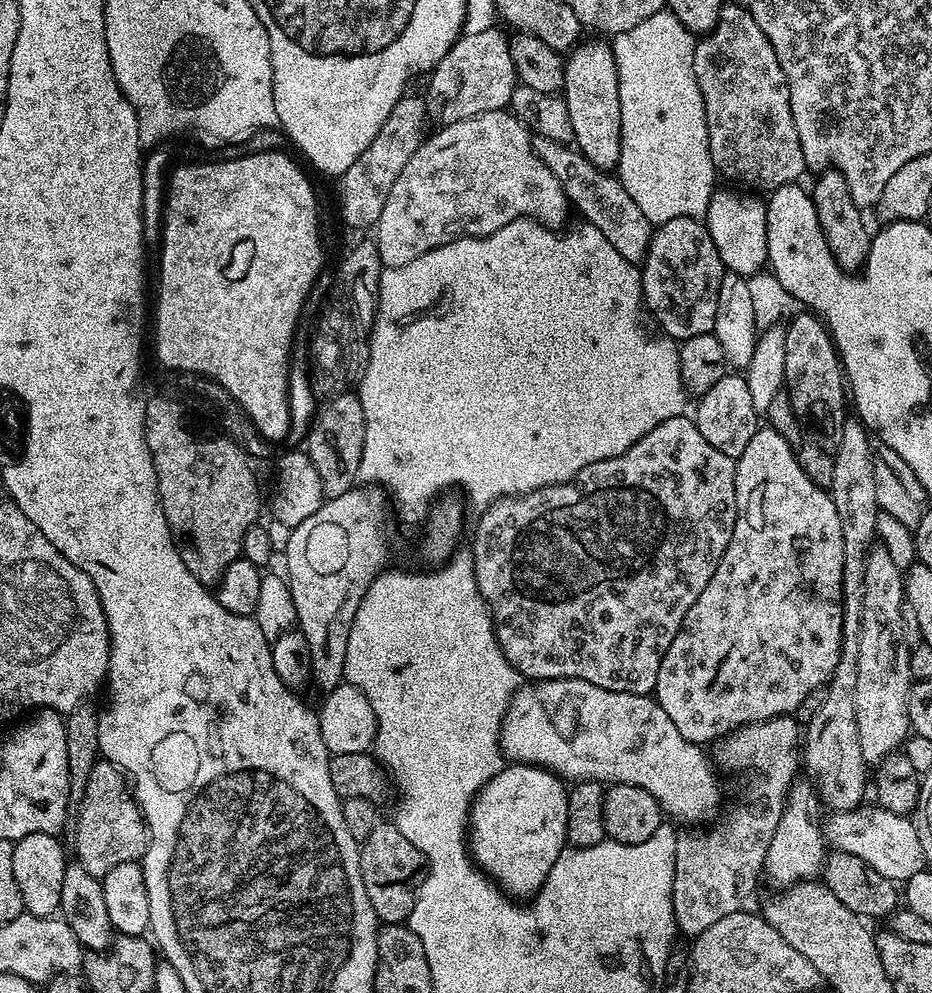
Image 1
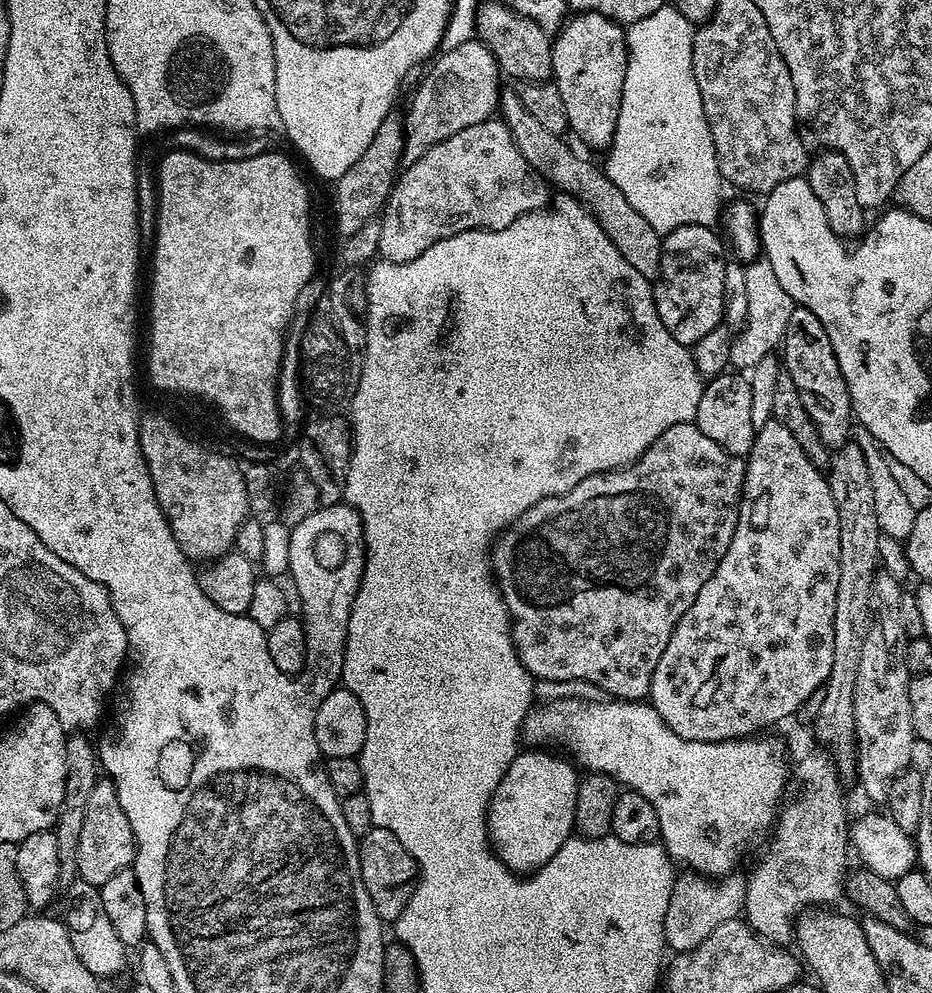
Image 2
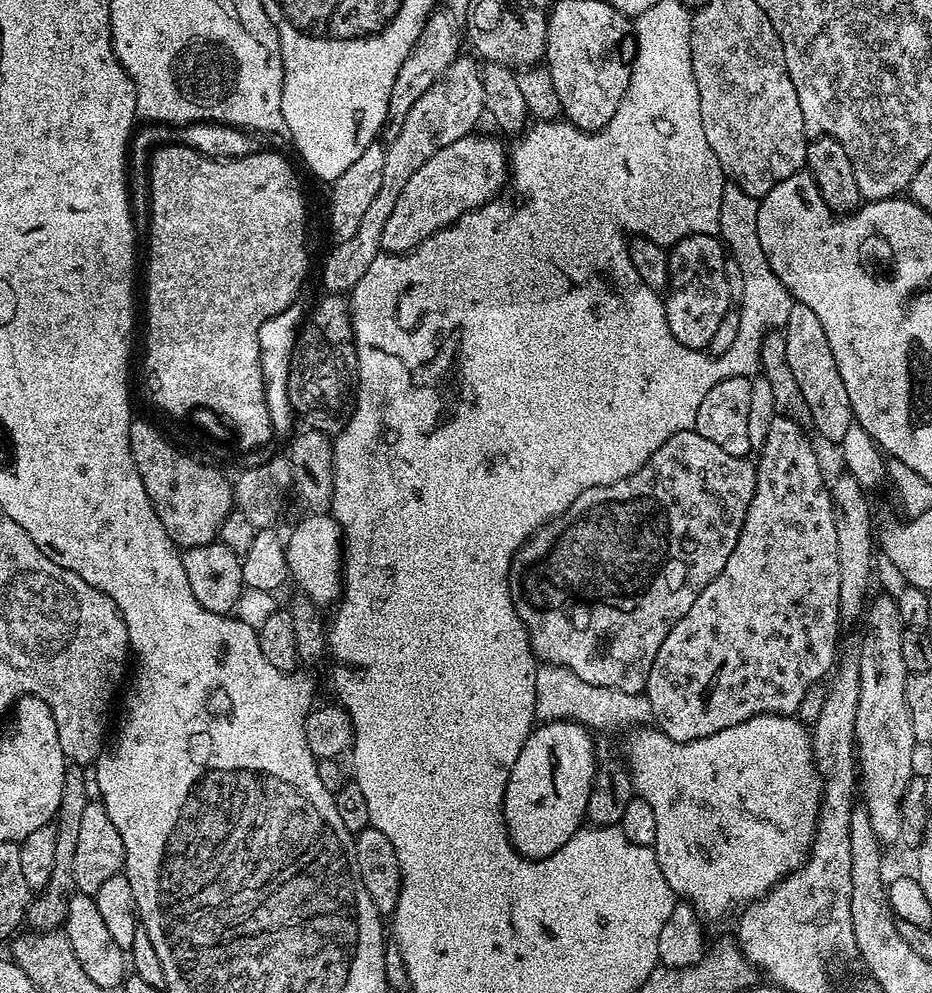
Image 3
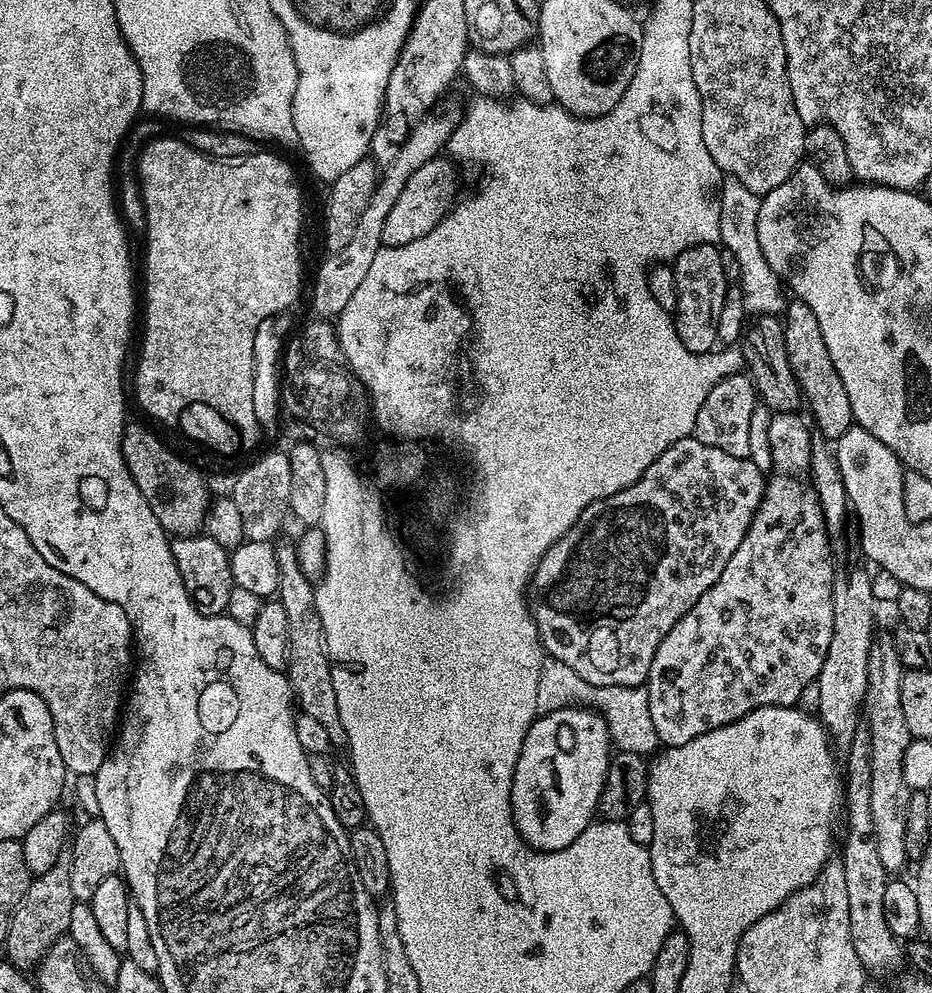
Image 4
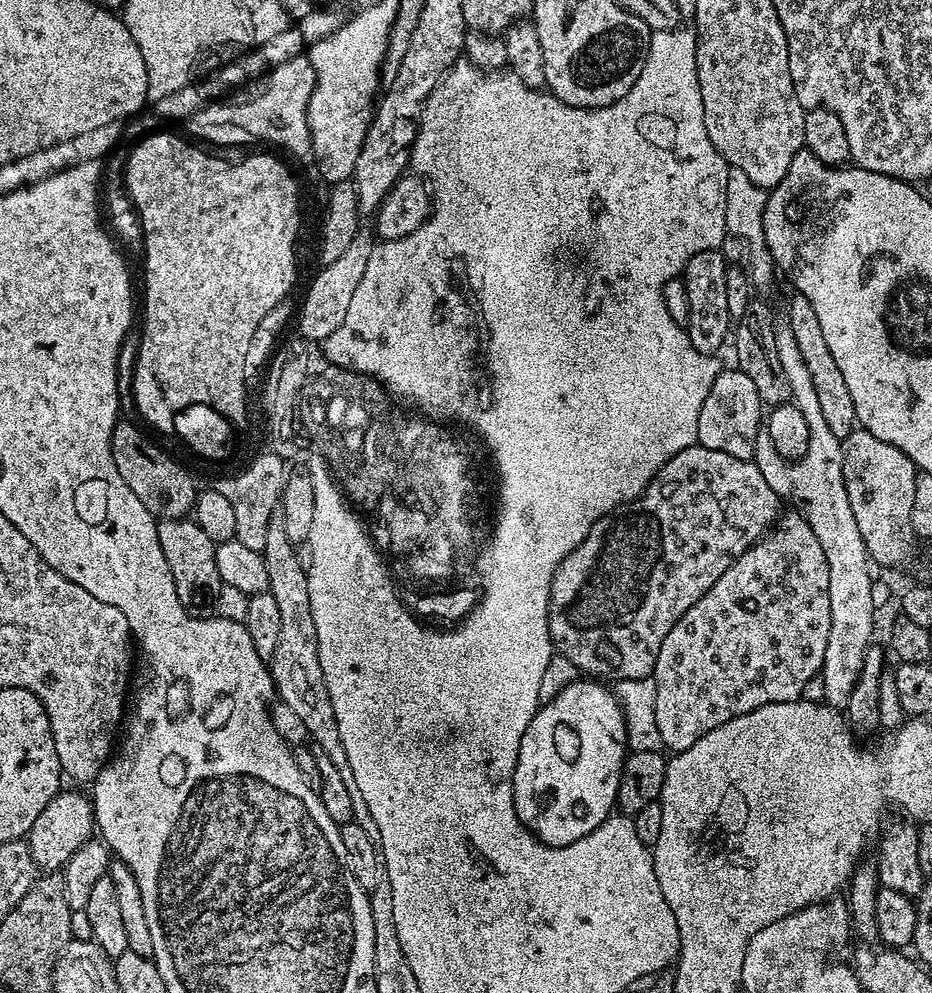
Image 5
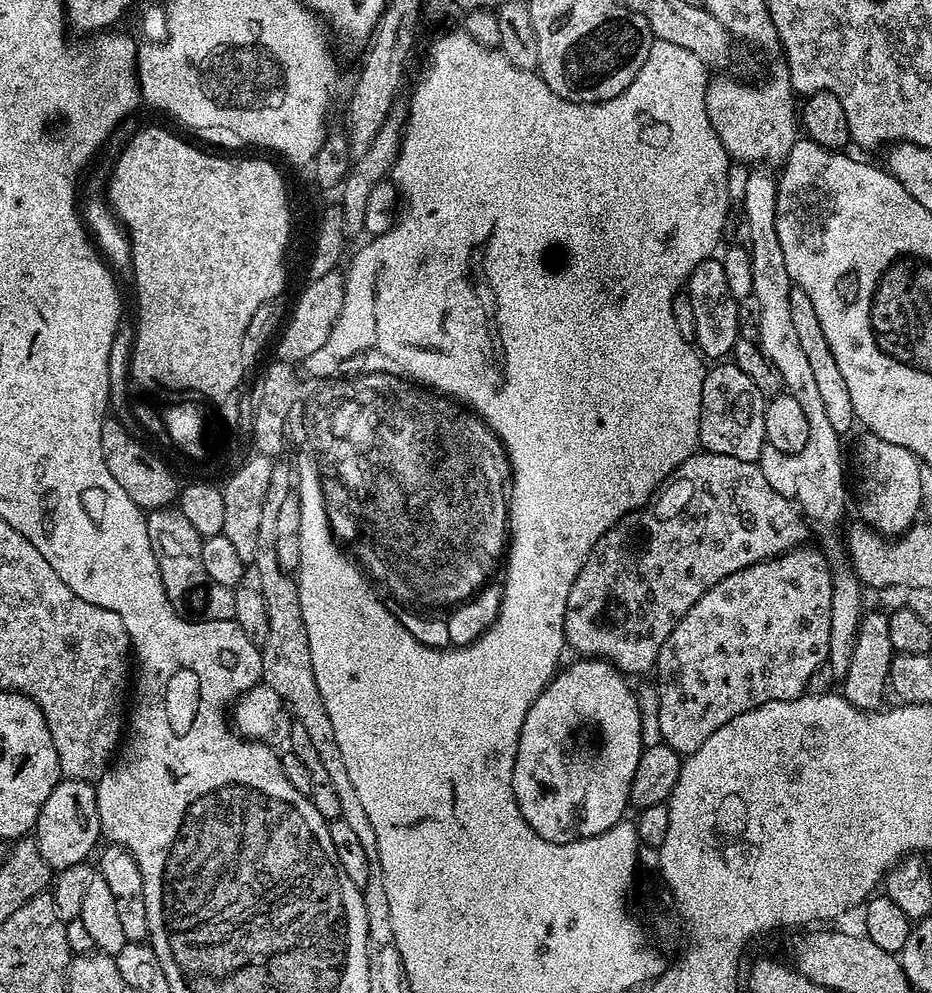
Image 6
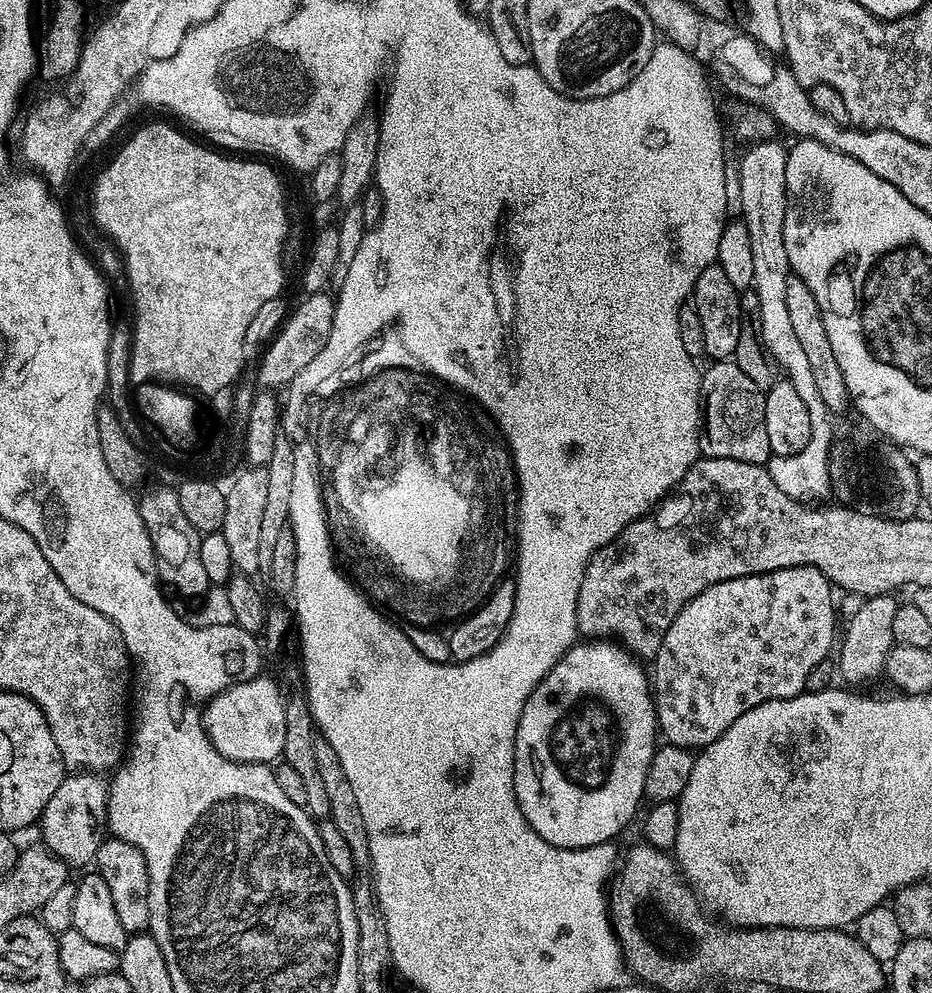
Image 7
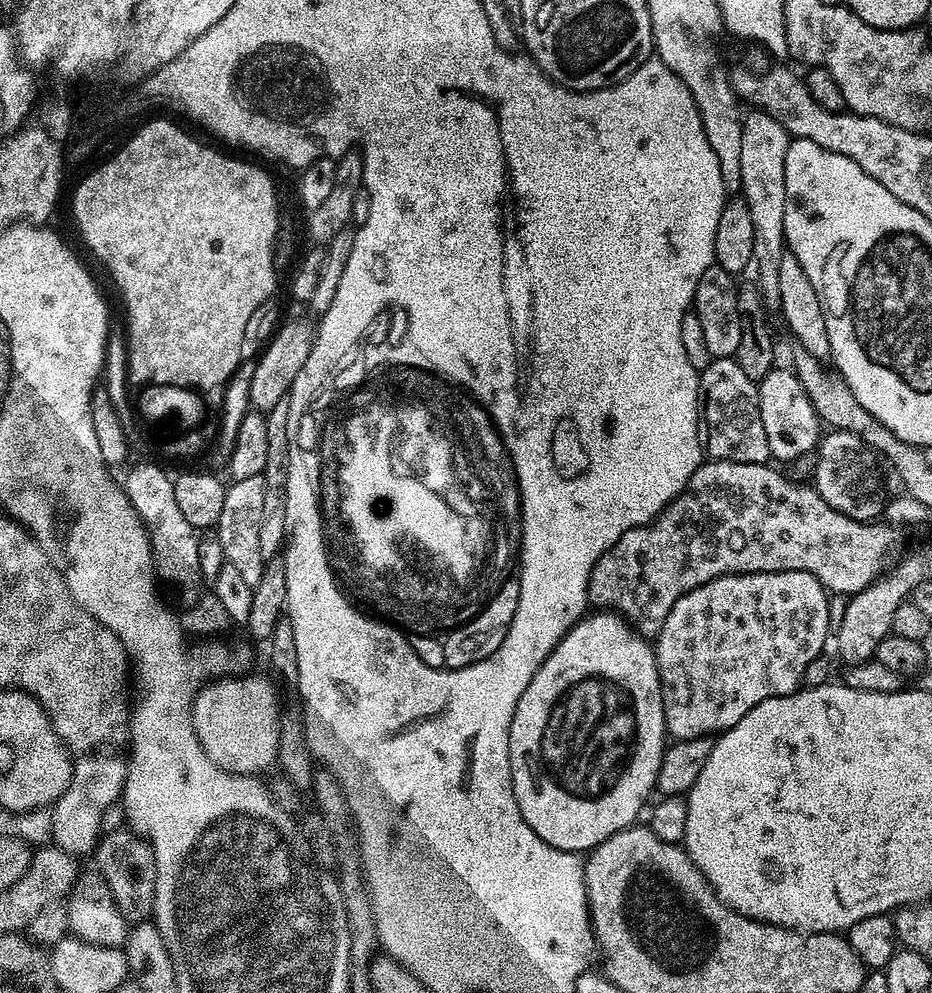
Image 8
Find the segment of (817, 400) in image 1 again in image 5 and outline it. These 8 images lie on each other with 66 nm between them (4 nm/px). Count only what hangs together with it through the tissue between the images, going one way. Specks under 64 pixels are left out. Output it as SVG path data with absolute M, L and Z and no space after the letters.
M799 294L793 295L793 297L792 305L788 308L786 322L790 326L790 330L794 330L798 351L802 354L807 369L810 370L810 379L814 381L814 391L818 393L822 415L830 426L831 432L843 441L858 426L854 414L854 402L850 399L850 389L842 379L842 373L838 370L838 365L834 363L834 358L826 346L826 338L822 335L822 325L814 315L810 302L806 302L806 298Z

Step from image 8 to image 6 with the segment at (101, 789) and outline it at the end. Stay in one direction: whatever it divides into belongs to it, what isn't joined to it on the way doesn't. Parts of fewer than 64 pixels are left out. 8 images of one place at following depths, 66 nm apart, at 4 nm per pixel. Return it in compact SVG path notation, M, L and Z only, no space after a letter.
M61 779L54 786L50 798L46 798L46 803L42 805L36 819L34 839L38 854L42 854L42 858L46 858L54 870L85 863L89 859L88 855L97 851L101 843L99 840L102 840L95 787L87 780Z

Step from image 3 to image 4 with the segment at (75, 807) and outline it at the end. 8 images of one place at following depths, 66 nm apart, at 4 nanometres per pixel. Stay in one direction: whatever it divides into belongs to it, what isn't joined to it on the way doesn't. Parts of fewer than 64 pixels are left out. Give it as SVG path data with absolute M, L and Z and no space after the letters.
M65 850L62 854L58 854L58 862L54 862L54 866L50 866L50 870L46 870L46 874L35 877L28 883L26 894L13 908L12 919L8 922L6 959L15 968L35 969L41 958L54 946L54 942L68 936L70 914L78 903L74 898L74 889L70 887L71 865L71 851Z

